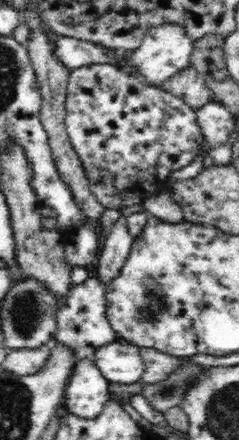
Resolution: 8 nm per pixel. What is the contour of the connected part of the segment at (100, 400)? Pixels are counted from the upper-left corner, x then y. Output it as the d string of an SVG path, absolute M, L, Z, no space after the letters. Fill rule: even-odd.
M91 358L77 362L65 387L63 406L84 420L95 420L110 400L109 382Z

